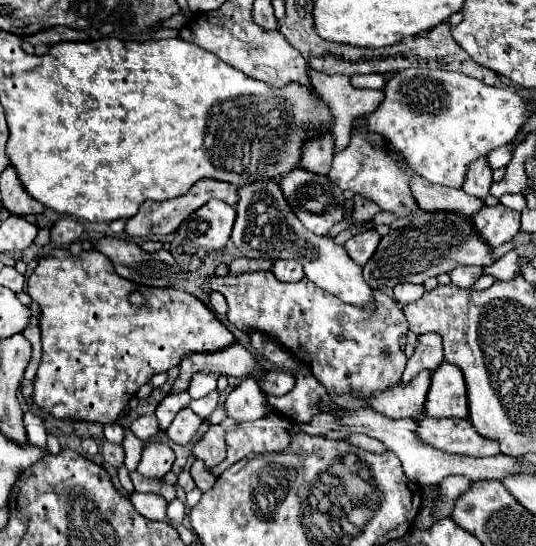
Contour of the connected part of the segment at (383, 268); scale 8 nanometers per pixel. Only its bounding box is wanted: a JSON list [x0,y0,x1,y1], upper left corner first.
[364,210,492,290]

